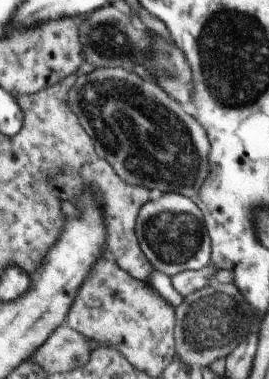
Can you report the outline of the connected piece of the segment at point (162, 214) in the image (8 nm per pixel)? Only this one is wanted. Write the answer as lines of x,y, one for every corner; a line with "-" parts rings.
160,193
141,204
138,211
137,235
142,254
152,269
174,276
182,271
195,271
209,264
211,242
201,210
193,199
178,193

